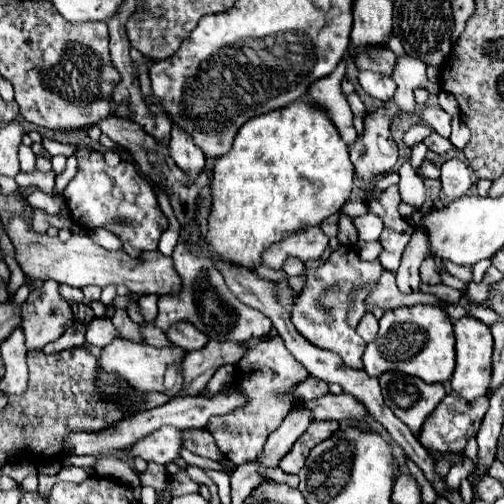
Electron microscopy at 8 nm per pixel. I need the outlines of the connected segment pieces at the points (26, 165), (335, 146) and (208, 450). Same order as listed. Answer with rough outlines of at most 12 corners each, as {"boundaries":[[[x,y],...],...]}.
{"boundaries":[[[19,147],[19,163],[25,173],[35,171],[31,147]],[[299,99],[215,163],[209,253],[257,269],[351,195],[349,149]],[[185,429],[183,447],[219,461],[223,457],[207,429]]]}

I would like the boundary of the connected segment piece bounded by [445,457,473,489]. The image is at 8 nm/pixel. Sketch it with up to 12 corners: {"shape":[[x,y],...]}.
{"shape":[[471,459],[453,465],[445,477],[447,485],[459,489],[461,479],[473,469]]}

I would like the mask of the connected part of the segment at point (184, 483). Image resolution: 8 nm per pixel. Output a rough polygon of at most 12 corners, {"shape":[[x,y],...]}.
{"shape":[[185,469],[171,477],[171,495],[195,493],[199,483]]}

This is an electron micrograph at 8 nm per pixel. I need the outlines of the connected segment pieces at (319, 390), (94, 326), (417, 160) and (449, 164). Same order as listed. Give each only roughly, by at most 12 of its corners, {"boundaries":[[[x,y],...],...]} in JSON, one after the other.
{"boundaries":[[[309,377],[293,389],[295,401],[319,399],[329,385]],[[95,318],[87,325],[88,343],[103,348],[120,334],[111,320]],[[419,143],[411,148],[410,160],[417,170],[428,149]],[[461,159],[441,165],[447,199],[467,195],[471,169]]]}

